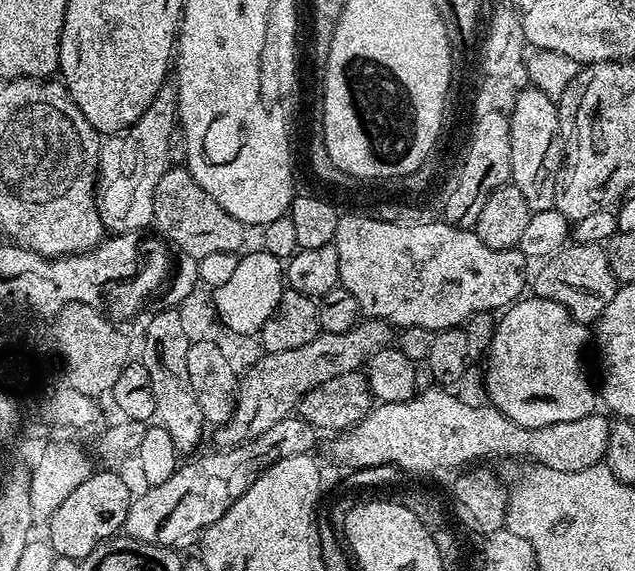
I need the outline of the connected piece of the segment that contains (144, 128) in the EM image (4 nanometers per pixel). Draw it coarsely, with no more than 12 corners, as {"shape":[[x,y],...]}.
{"shape":[[164,83],[128,129],[99,147],[97,204],[112,234],[153,222],[177,131]]}

